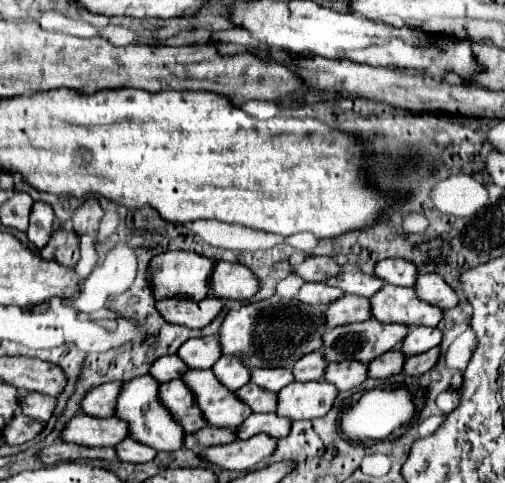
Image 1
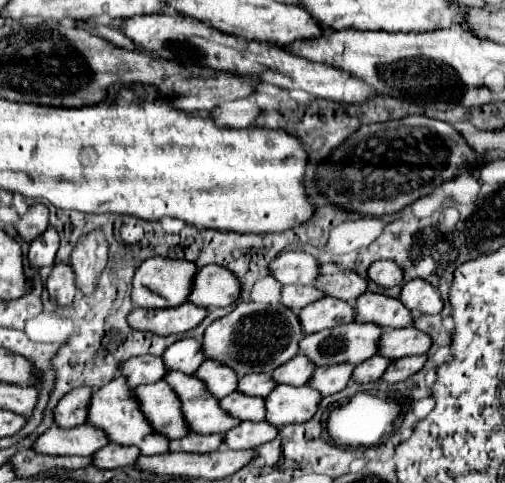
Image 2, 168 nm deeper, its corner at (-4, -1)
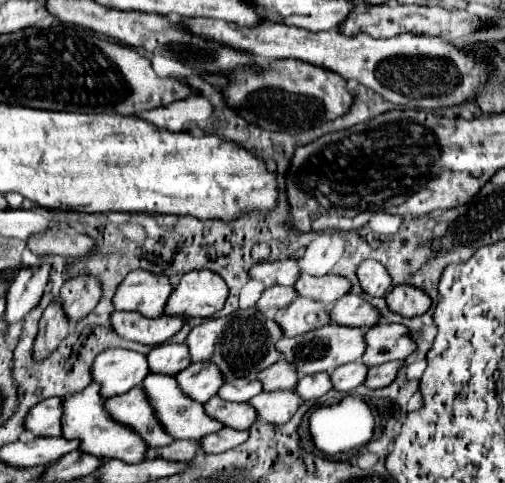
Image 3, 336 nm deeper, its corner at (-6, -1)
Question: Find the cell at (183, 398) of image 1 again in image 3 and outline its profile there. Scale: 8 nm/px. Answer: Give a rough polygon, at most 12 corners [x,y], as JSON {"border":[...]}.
{"border":[[139,386],[107,398],[115,422],[135,430],[149,448],[173,442]]}

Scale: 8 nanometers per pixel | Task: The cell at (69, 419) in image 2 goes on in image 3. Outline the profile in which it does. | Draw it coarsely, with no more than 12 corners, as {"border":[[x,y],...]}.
{"border":[[61,398],[37,402],[23,420],[31,434],[59,436]]}

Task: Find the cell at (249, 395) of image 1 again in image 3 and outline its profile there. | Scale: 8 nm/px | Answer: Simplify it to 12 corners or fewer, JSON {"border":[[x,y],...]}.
{"border":[[219,396],[203,404],[205,414],[233,430],[257,420],[253,408]]}

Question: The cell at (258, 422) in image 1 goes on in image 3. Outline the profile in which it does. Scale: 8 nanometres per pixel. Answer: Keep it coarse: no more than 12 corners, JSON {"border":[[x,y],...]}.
{"border":[[221,428],[199,440],[203,452],[225,452],[249,438],[247,430]]}

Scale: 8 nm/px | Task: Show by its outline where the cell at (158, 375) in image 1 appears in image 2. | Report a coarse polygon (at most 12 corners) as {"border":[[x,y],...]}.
{"border":[[137,356],[123,376],[133,388],[159,382],[169,370],[161,356]]}

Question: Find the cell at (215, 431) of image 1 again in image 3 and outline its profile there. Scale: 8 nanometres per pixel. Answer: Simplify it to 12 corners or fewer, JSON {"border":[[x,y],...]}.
{"border":[[173,440],[153,448],[147,458],[189,462],[197,452],[193,440]]}

